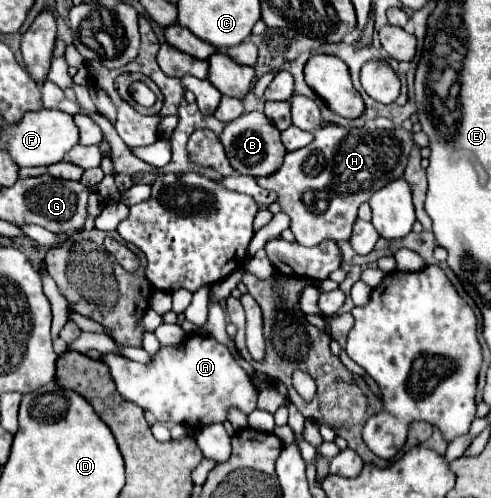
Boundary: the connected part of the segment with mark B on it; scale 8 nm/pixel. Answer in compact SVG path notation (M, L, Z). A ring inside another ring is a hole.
M246 112L240 118L226 124L220 134L220 142L224 144L230 166L246 176L270 176L274 174L286 156L286 148L280 144L280 130L274 128L272 122L262 112Z

